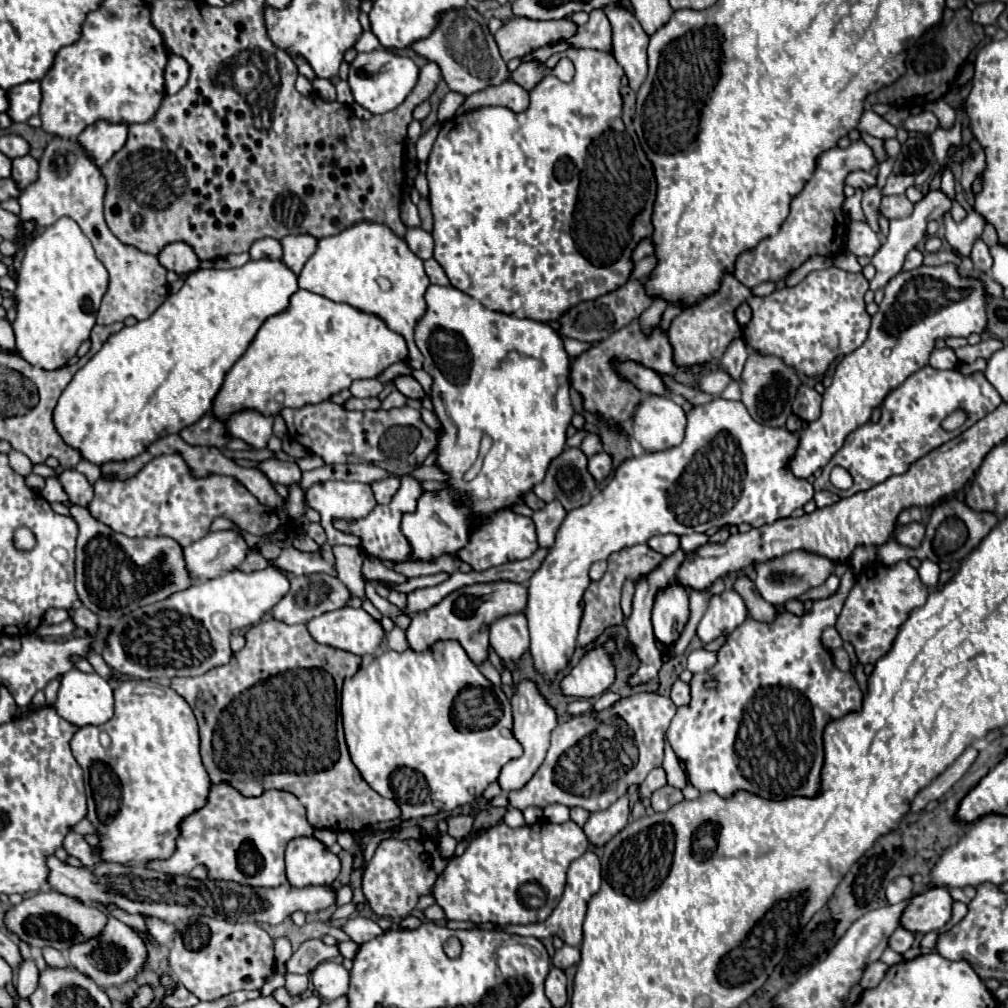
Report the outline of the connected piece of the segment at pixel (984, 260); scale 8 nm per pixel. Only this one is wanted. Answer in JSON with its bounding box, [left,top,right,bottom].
[971,239,993,273]

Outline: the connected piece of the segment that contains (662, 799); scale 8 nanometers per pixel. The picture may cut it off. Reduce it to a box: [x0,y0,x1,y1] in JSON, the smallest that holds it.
[651,785,683,813]

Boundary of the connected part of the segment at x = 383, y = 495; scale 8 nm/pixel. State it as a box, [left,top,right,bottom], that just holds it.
[371,477,399,503]

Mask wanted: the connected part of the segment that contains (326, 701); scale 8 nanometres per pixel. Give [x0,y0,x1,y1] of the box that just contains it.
[171,619,401,833]

